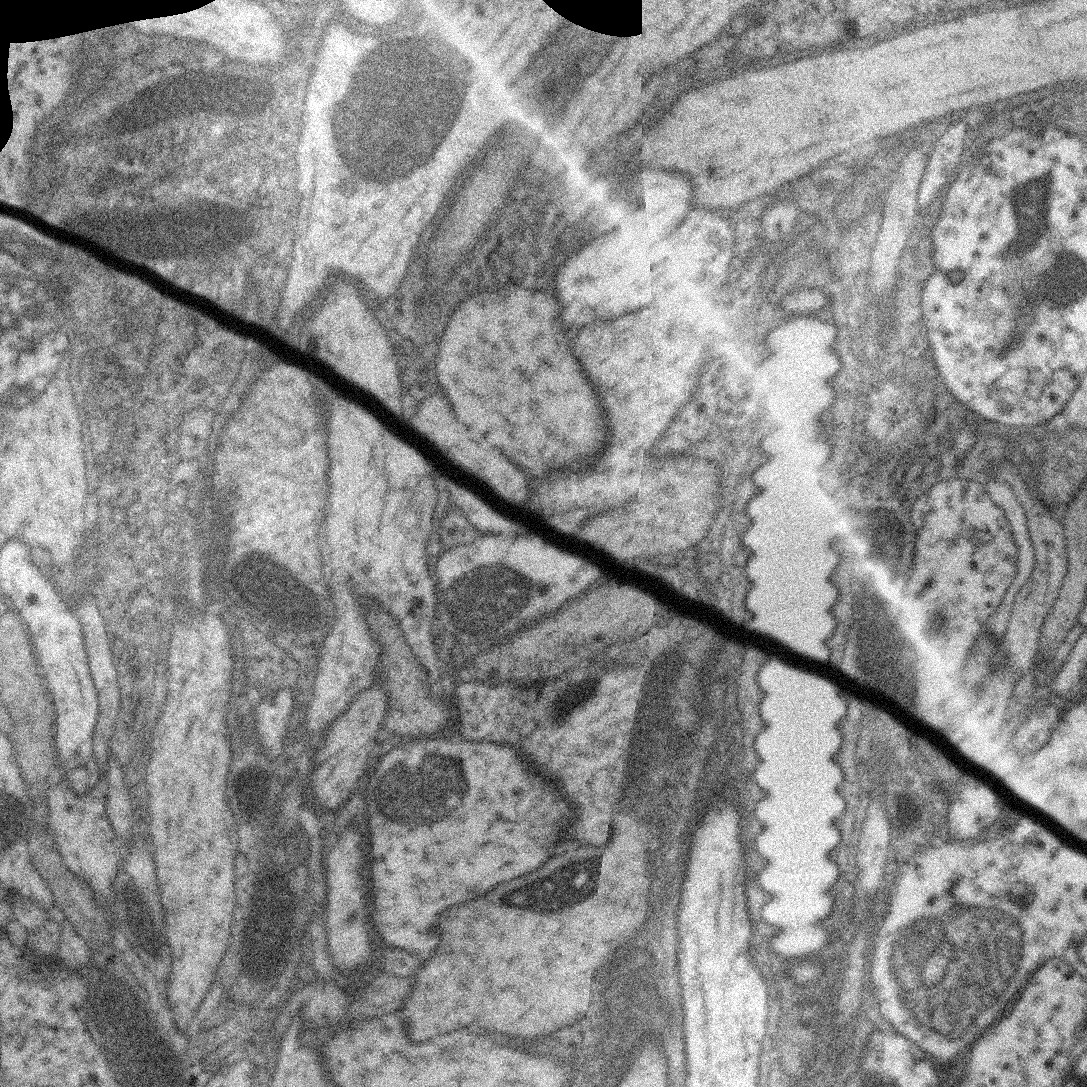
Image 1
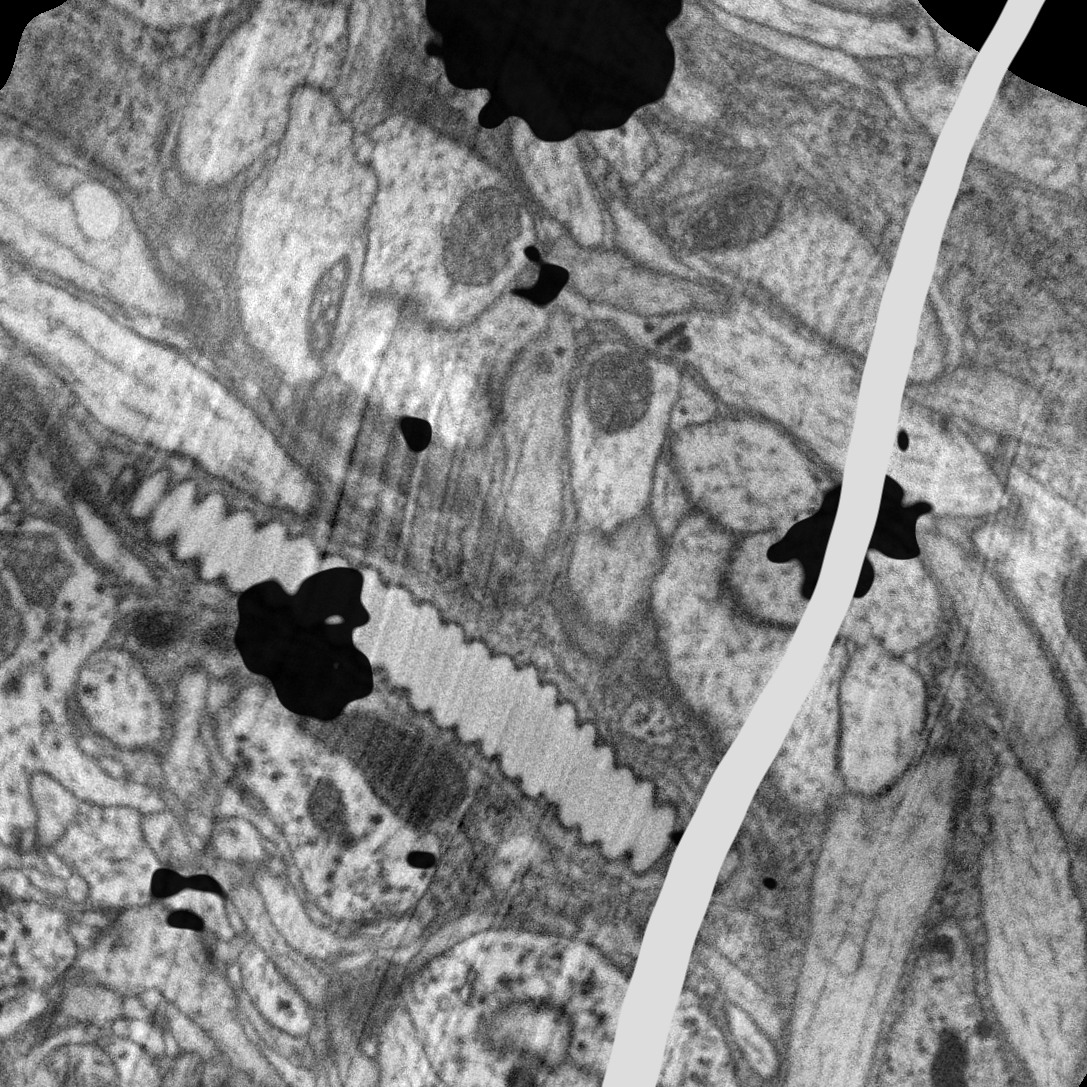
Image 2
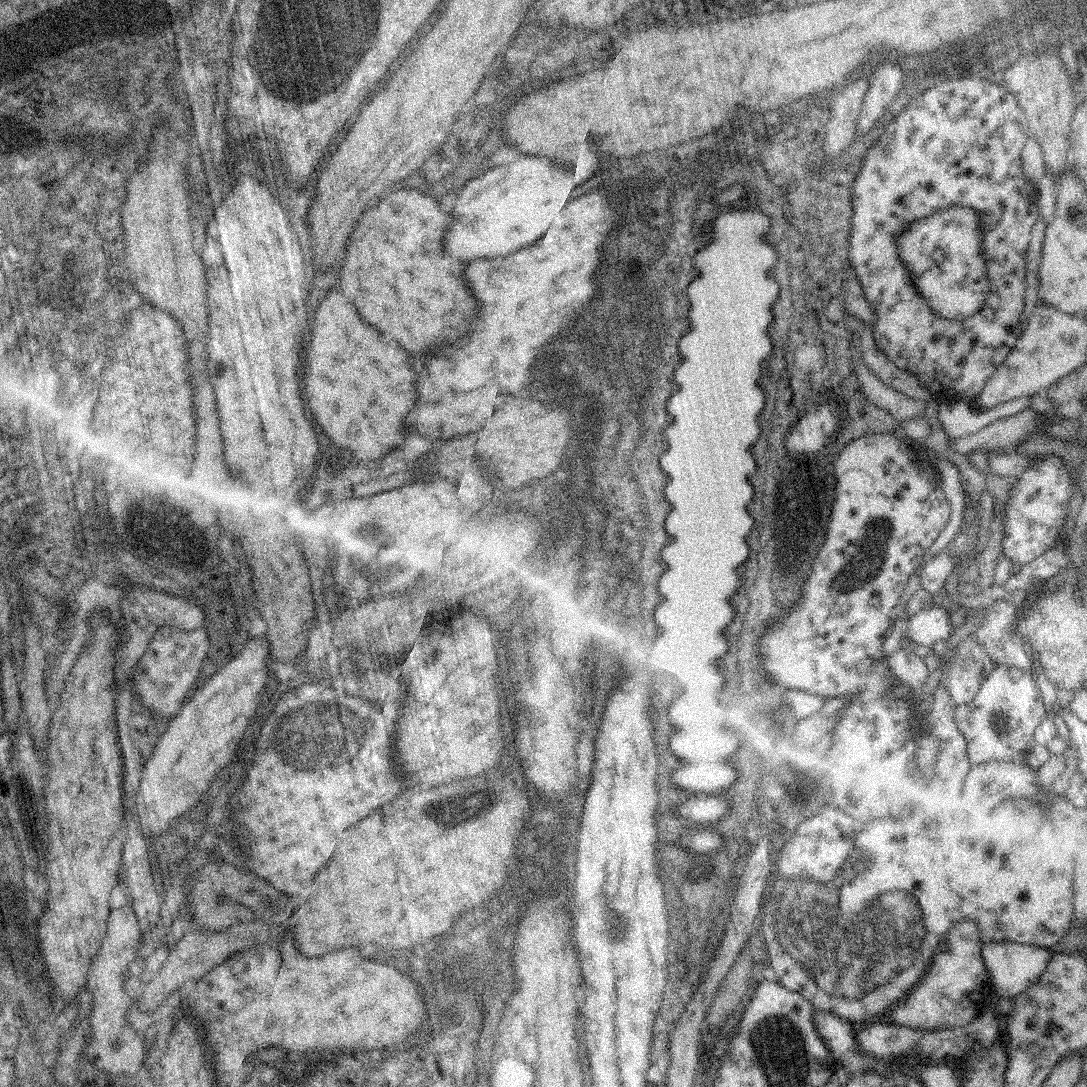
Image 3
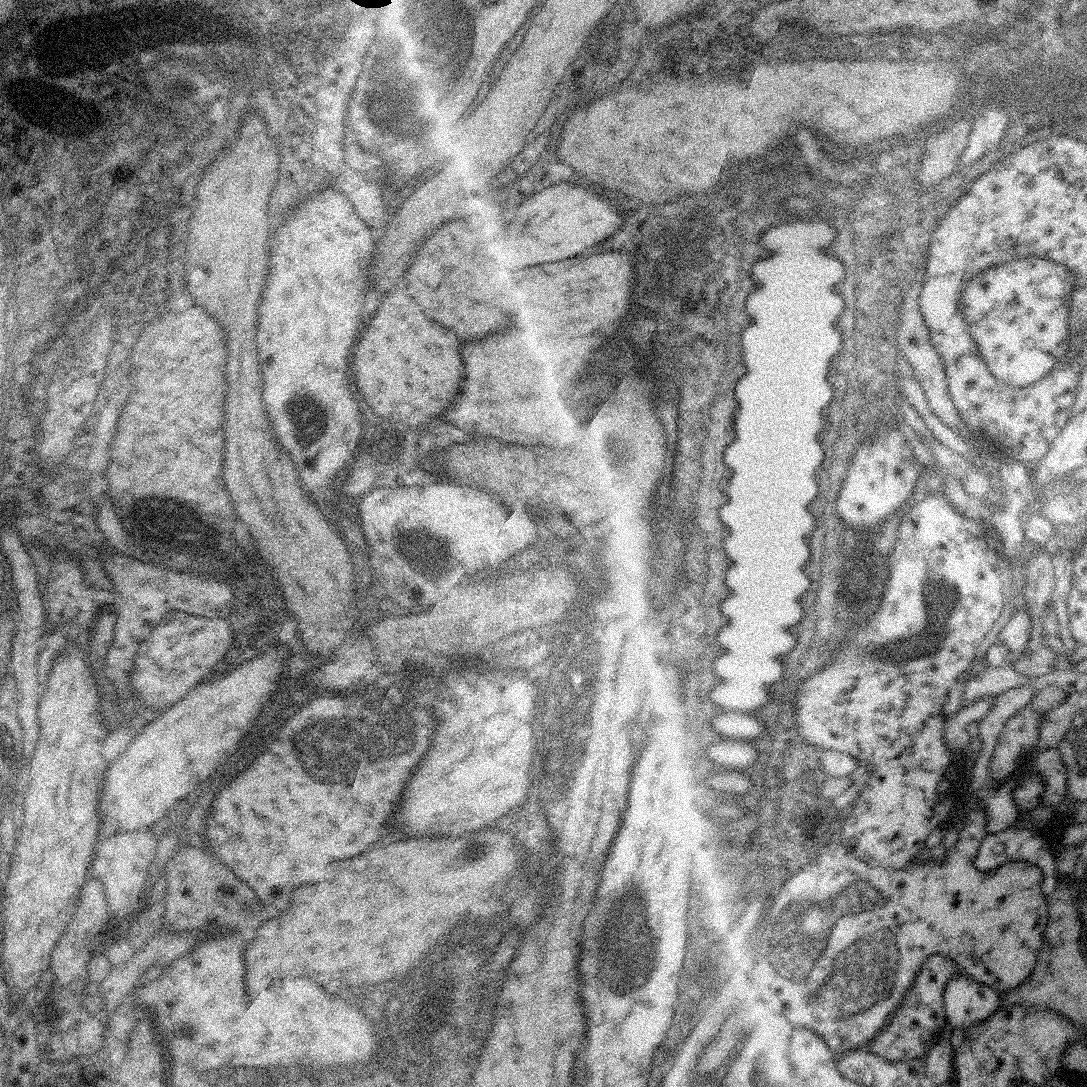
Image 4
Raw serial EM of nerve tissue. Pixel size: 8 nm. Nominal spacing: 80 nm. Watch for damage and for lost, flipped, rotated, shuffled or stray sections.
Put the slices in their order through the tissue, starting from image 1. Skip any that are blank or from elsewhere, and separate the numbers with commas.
1, 2, 3, 4

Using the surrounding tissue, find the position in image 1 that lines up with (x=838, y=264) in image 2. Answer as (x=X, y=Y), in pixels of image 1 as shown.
(x=243, y=483)

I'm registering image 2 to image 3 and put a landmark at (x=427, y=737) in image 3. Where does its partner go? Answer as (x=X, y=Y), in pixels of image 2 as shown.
(x=397, y=304)

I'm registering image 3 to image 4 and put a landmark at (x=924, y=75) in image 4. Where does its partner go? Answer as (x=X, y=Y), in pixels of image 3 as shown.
(x=822, y=25)

